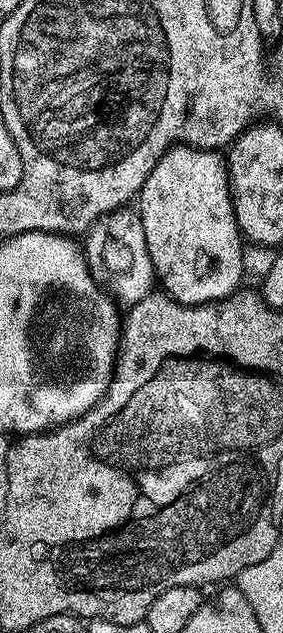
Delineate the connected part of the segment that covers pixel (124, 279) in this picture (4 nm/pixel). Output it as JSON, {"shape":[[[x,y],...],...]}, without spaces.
{"shape":[[[124,206],[116,212],[101,216],[95,225],[87,229],[85,239],[87,241],[82,241],[81,247],[83,255],[86,256],[87,269],[90,270],[95,283],[105,288],[108,285],[111,288],[110,293],[120,303],[123,301],[127,306],[136,304],[154,291],[157,281],[152,259],[149,258],[149,246],[145,246],[145,226],[141,226],[141,218],[134,207]]]}

